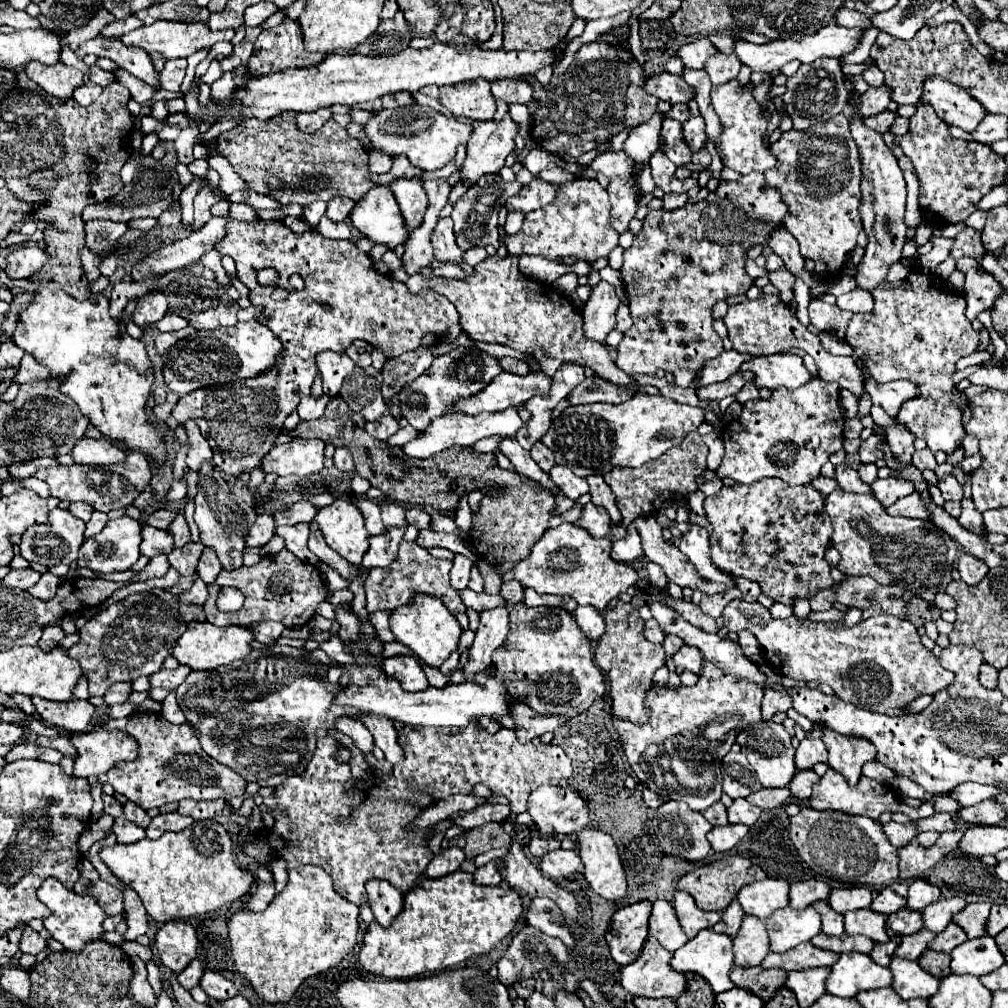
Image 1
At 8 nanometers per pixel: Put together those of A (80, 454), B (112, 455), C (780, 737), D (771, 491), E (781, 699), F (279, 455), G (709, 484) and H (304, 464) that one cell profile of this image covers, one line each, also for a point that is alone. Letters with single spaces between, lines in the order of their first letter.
A B
C
D
E
F H
G

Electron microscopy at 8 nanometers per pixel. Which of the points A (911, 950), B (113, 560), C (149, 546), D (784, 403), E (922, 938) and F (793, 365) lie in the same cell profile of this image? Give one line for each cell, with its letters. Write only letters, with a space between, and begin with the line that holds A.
A E
B
C
D
F

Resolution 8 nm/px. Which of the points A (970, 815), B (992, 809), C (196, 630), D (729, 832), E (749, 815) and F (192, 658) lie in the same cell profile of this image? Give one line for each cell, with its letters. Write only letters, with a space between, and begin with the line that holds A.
A B
C F
D
E

